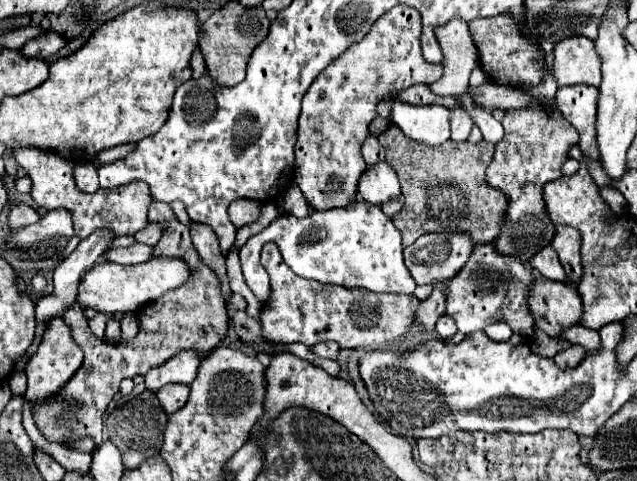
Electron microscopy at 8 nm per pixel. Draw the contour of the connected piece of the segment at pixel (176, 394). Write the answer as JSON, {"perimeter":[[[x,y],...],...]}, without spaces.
{"perimeter":[[[167,384],[157,392],[157,398],[167,414],[177,412],[189,398],[189,386],[185,384]]]}

